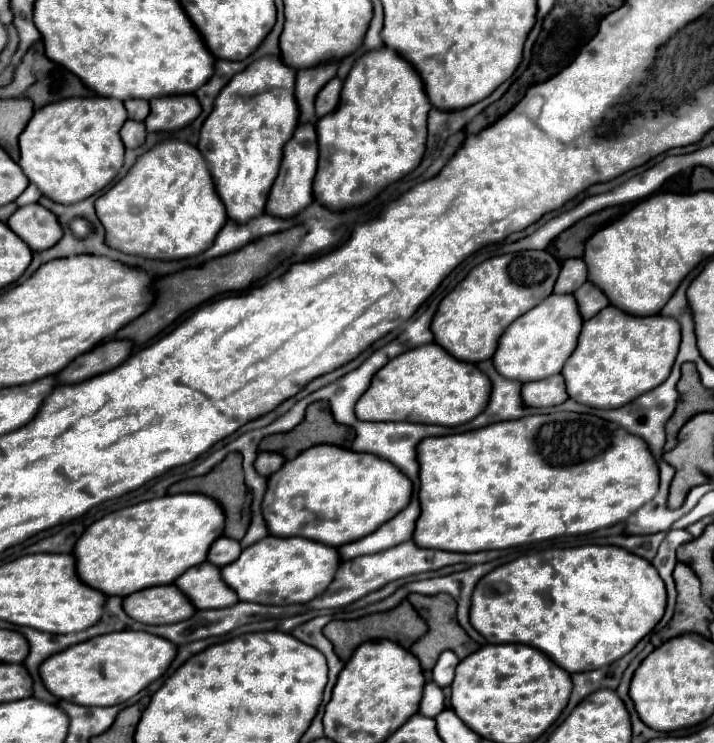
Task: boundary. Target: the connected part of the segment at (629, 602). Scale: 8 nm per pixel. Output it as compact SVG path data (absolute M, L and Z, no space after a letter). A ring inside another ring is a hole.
M577 546L577 548L549 548L541 552L532 552L498 566L493 572L489 572L483 580L479 580L475 592L473 592L473 602L471 602L471 626L489 642L489 644L527 644L535 646L541 650L545 656L549 656L555 664L559 664L567 672L585 672L591 668L601 668L607 666L621 656L625 656L645 634L649 634L655 624L663 618L665 612L665 602L667 602L667 590L663 580L657 576L655 566L649 560L643 560L619 546Z

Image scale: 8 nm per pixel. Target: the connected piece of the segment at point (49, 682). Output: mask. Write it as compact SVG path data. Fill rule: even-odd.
M123 630L95 636L49 656L39 666L39 676L45 688L59 700L69 700L79 706L115 706L161 678L171 666L175 654L177 646L169 640L147 632Z

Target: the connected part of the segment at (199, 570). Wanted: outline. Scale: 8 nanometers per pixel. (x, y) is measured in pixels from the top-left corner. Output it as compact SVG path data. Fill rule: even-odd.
M207 562L189 568L183 576L179 576L179 580L175 580L175 586L191 600L197 610L227 608L239 602L237 594L227 584L223 584L219 568Z

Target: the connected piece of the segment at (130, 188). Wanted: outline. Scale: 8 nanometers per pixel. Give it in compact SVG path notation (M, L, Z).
M175 138L163 140L141 154L117 184L95 200L95 210L105 226L107 244L111 244L111 248L161 260L177 260L201 254L203 248L207 248L207 244L215 240L219 228L223 226L223 220L227 220L227 212L223 212L223 202L215 192L215 182L209 172L207 160L199 152L199 148Z

